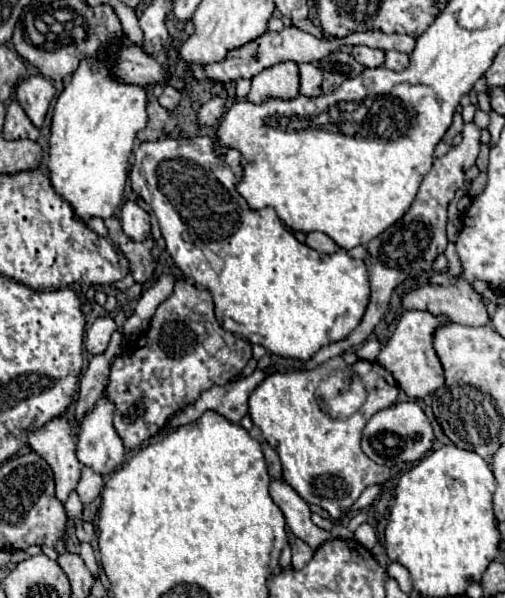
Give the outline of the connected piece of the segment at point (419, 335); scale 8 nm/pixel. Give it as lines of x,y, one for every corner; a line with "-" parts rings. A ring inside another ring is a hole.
407,310
399,318
391,340
381,348
377,362
395,376
399,388
409,398
425,398
427,394
433,394
437,388
441,388
445,384
443,366
439,362
439,356
433,350
433,336
435,336
435,330
439,330
439,326
447,326
447,324
451,324
451,320
447,316

